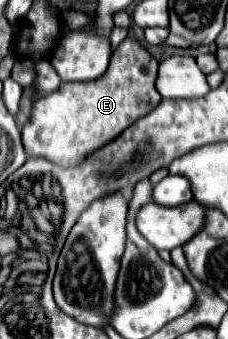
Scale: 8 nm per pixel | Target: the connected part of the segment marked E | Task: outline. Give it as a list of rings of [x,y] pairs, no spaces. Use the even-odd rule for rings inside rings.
[[[126,38],[114,52],[106,76],[92,82],[66,82],[52,94],[42,96],[30,120],[22,128],[22,144],[28,156],[48,158],[58,166],[78,166],[94,150],[118,138],[138,118],[146,116],[162,96],[156,90],[158,62],[132,38]]]

